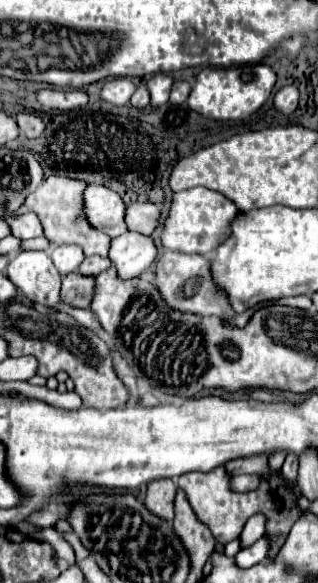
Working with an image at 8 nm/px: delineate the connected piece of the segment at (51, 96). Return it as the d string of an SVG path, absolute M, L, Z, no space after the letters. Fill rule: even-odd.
M42 89L38 95L38 103L52 109L76 109L88 103L88 95L80 89Z

